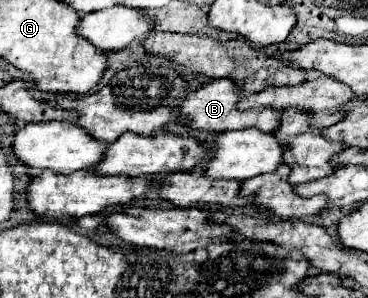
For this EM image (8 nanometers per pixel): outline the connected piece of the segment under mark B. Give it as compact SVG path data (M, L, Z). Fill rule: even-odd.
M213 80L205 86L201 86L195 92L189 92L187 98L181 102L179 110L181 114L185 114L187 124L195 130L207 130L207 132L225 132L225 130L243 130L243 128L259 128L261 132L273 132L279 126L281 120L281 112L273 110L273 108L253 108L247 112L239 112L235 108L237 100L239 100L239 86L235 88L235 84L231 80Z

